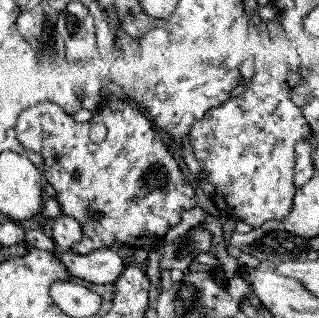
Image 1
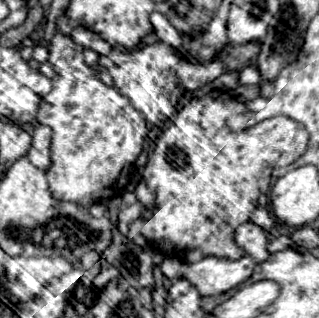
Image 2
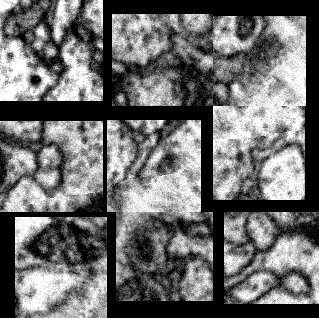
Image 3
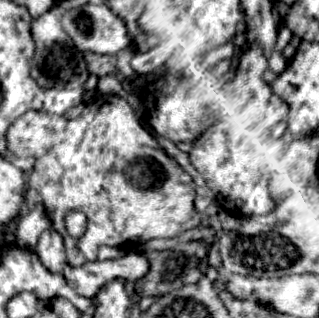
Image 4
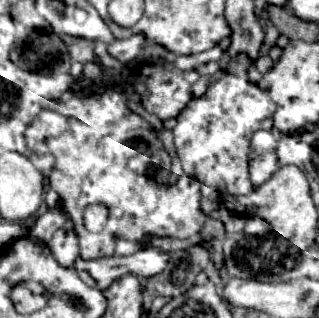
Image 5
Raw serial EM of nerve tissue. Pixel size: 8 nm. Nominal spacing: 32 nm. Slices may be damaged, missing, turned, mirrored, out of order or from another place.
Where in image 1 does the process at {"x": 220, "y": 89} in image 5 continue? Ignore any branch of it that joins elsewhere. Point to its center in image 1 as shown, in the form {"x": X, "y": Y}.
{"x": 246, "y": 148}

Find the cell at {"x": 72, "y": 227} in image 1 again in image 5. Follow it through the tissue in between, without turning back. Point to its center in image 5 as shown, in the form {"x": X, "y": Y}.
{"x": 64, "y": 247}

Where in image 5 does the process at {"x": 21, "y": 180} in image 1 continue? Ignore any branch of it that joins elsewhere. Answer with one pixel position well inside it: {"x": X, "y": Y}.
{"x": 19, "y": 188}

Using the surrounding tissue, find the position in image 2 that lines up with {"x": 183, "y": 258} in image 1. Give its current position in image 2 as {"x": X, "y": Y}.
{"x": 129, "y": 271}

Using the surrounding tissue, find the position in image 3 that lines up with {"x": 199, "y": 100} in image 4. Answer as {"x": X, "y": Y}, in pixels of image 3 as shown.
{"x": 144, "y": 91}

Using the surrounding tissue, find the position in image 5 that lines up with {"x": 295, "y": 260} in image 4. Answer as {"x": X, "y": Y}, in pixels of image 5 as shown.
{"x": 300, "y": 261}

